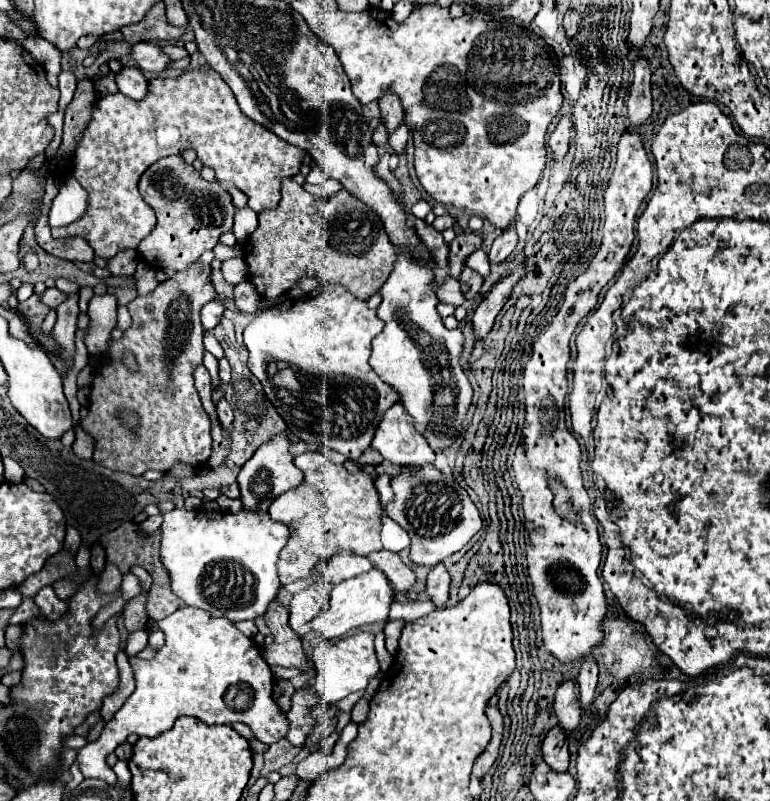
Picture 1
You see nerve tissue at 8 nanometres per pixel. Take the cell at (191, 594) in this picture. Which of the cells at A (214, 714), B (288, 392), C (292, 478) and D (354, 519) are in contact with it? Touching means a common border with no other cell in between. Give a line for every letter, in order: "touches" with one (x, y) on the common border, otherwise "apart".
A: touches (210, 613)
B: apart
C: touches (255, 509)
D: touches (283, 547)

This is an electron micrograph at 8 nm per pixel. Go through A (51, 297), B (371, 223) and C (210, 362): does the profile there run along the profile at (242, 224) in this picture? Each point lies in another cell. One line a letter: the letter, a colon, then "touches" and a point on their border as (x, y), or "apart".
A: apart
B: touches (254, 230)
C: apart

